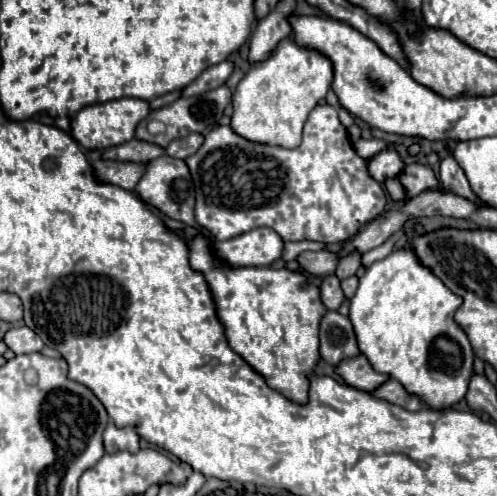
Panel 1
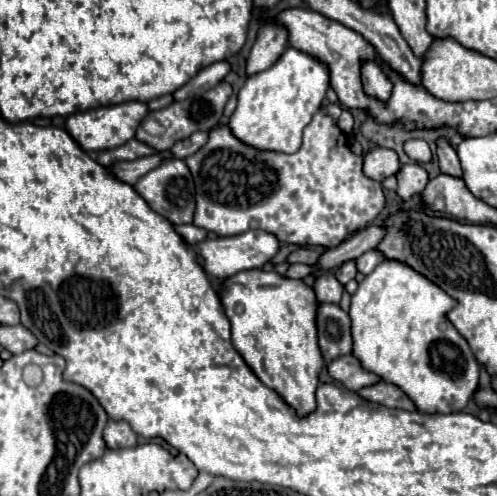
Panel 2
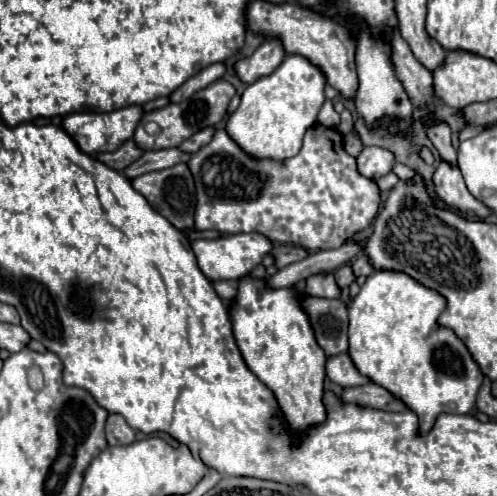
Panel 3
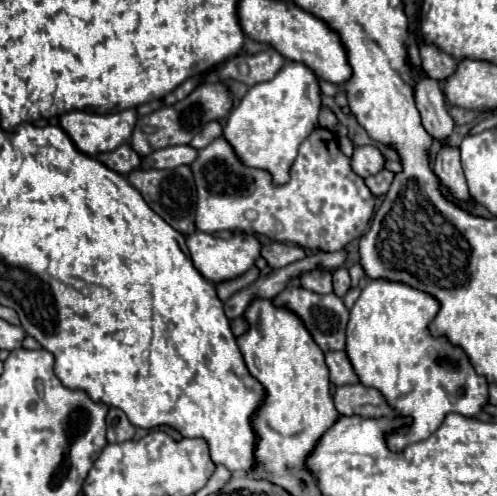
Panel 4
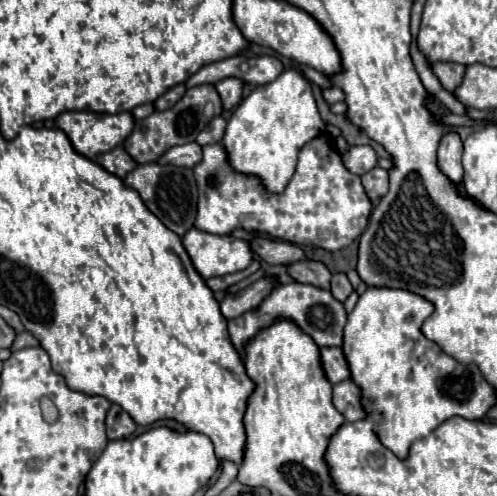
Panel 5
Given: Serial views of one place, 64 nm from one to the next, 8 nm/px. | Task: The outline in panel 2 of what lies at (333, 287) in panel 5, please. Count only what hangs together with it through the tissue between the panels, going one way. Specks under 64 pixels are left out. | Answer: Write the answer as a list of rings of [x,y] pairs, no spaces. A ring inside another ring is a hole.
[[[344,262],[340,268],[336,268],[334,274],[340,284],[348,284],[356,276],[356,266],[354,266],[354,262]]]

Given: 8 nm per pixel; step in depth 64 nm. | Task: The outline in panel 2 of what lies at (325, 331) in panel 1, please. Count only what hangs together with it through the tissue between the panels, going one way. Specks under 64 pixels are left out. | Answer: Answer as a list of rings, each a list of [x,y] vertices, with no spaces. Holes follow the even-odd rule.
[[[322,302],[316,310],[316,326],[318,326],[318,342],[326,362],[352,352],[350,338],[350,318],[338,304]]]

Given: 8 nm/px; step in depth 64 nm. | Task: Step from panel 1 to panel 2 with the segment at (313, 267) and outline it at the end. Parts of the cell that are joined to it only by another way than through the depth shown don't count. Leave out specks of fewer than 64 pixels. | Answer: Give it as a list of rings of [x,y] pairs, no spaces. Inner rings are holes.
[[[298,248],[294,252],[288,254],[288,264],[294,264],[294,262],[304,262],[304,264],[312,264],[316,262],[316,256],[320,256],[320,252],[316,250],[310,250],[310,248]]]

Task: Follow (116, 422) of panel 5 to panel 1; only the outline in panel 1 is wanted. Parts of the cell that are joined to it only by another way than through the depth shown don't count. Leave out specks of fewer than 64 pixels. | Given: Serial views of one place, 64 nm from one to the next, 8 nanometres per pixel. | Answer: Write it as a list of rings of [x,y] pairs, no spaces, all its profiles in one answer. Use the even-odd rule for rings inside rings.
[[[110,422],[104,430],[104,448],[106,448],[106,452],[118,452],[118,450],[138,452],[140,450],[140,436],[130,426],[118,428]]]

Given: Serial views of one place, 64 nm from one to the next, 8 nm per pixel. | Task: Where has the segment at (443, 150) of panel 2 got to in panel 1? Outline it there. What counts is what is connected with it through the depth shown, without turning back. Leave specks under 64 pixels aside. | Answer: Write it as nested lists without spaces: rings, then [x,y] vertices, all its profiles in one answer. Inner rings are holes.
[[[444,156],[440,160],[440,182],[448,188],[452,188],[456,194],[468,198],[468,200],[474,200],[480,204],[480,200],[474,196],[474,192],[470,190],[468,186],[468,180],[464,176],[464,170],[460,168],[460,164],[456,162],[454,156]]]

